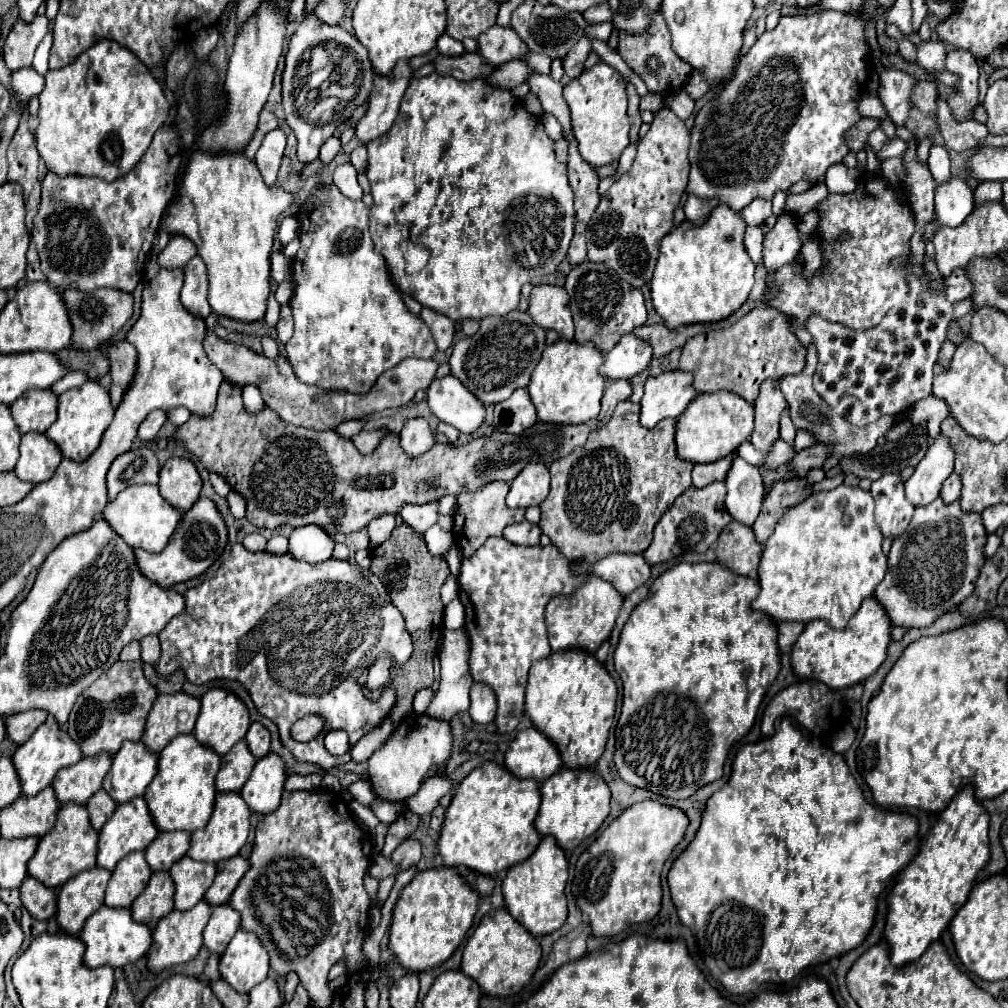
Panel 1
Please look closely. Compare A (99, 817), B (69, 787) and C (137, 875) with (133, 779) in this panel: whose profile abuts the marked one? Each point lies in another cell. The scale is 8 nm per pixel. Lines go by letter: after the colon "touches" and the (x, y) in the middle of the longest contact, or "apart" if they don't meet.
A: touches (110, 795)
B: touches (108, 771)
C: apart

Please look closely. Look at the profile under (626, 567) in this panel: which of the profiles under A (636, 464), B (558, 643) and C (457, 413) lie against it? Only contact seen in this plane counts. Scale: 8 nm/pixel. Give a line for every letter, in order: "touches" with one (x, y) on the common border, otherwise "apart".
A: touches (618, 552)
B: touches (609, 581)
C: apart

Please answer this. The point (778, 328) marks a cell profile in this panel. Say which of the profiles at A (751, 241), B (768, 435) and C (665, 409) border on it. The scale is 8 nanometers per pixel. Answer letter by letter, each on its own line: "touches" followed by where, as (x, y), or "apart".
A: apart
B: touches (760, 385)
C: touches (692, 379)

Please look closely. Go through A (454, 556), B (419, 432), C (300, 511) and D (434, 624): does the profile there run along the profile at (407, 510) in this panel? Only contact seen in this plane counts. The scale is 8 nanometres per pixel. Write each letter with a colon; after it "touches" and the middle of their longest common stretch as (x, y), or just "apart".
A: apart
B: apart
C: touches (416, 504)
D: touches (413, 528)

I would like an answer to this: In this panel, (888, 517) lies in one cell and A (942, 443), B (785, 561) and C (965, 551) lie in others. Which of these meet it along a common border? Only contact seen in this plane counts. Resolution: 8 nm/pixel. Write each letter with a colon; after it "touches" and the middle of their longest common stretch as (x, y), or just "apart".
A: touches (906, 496)
B: touches (875, 516)
C: touches (907, 524)

